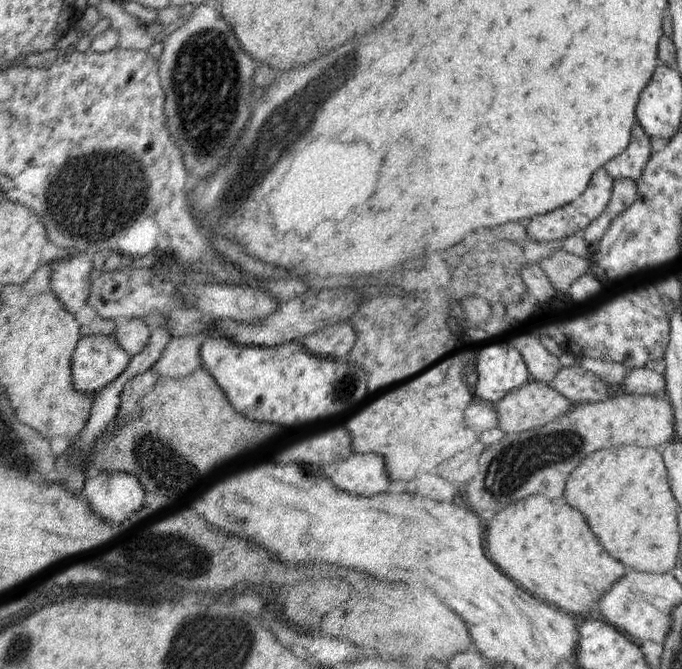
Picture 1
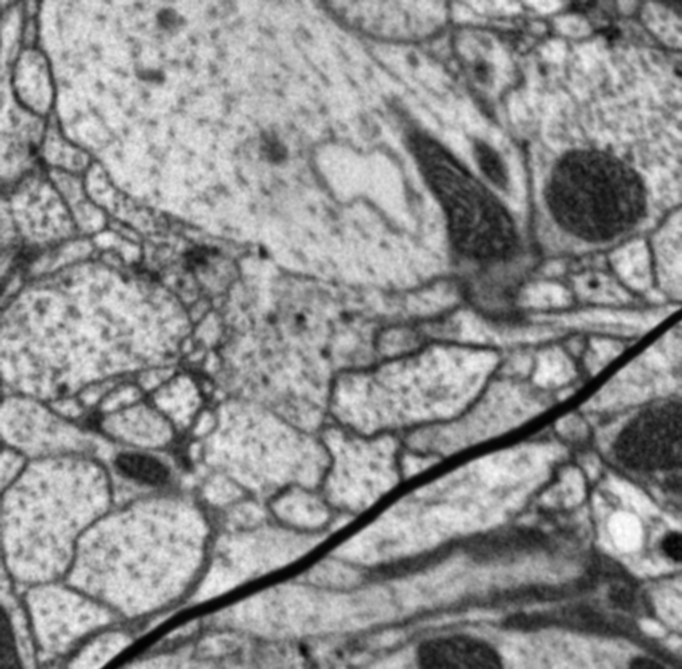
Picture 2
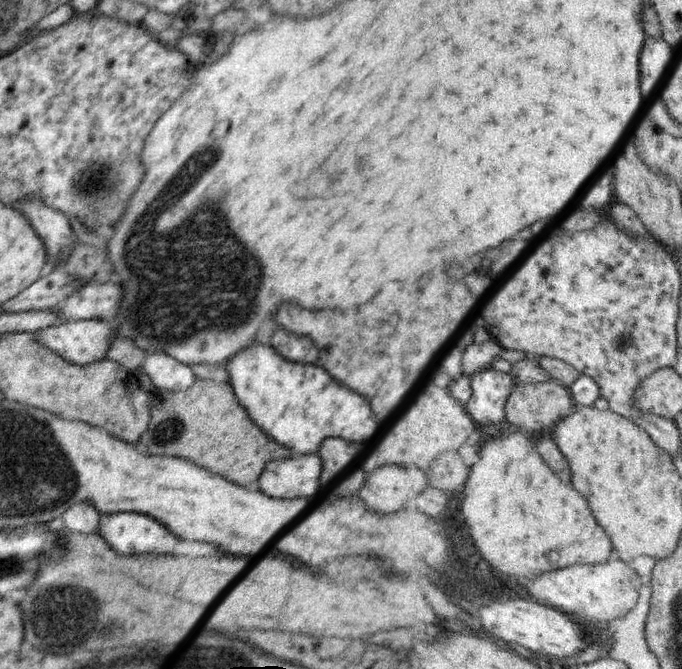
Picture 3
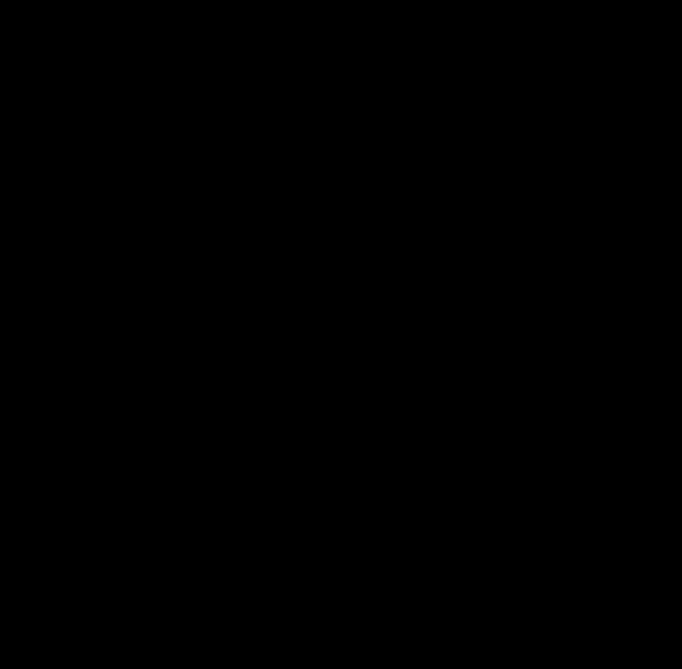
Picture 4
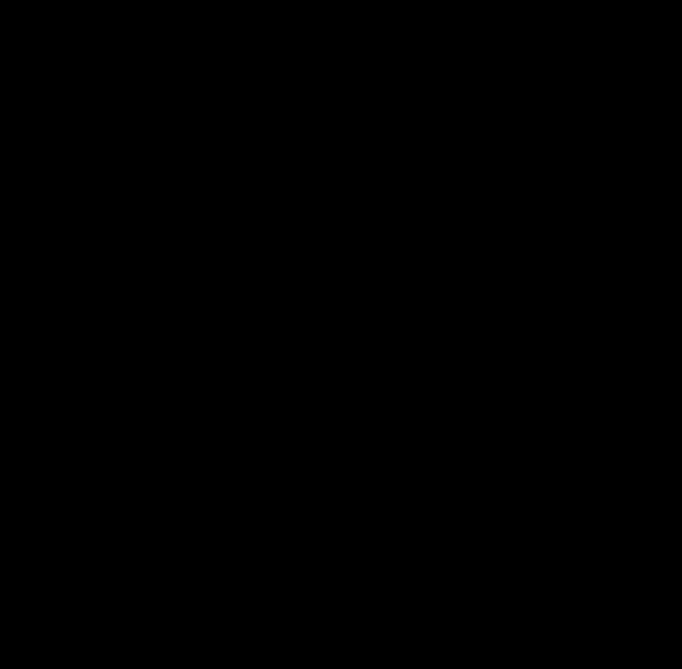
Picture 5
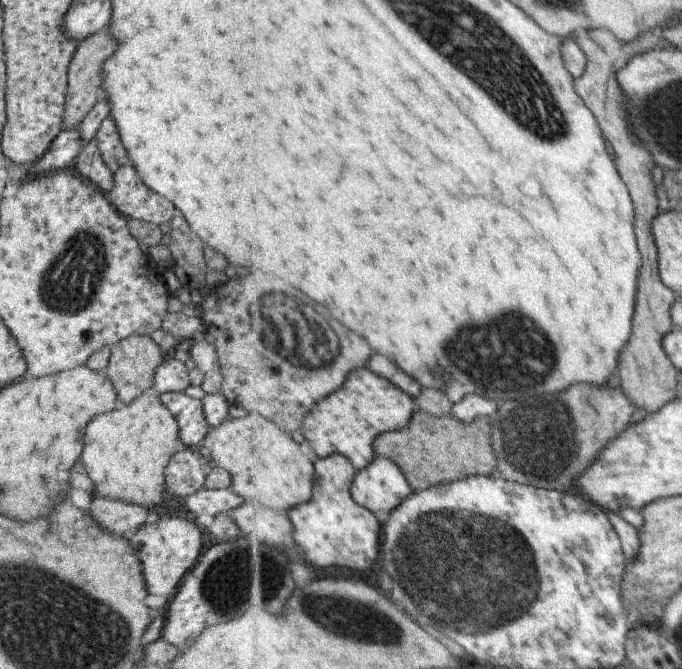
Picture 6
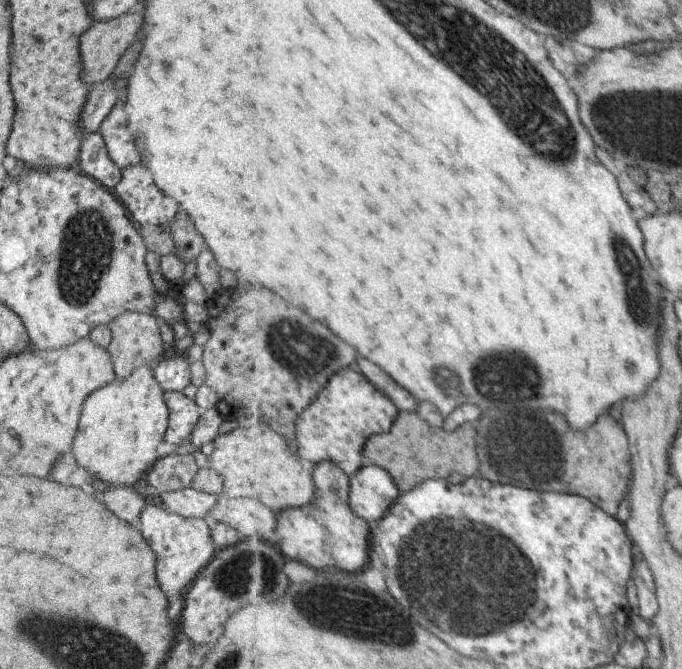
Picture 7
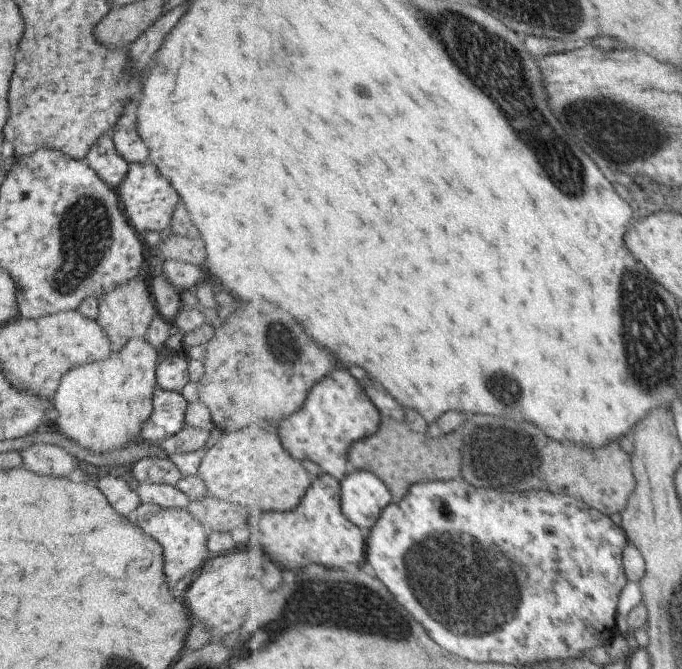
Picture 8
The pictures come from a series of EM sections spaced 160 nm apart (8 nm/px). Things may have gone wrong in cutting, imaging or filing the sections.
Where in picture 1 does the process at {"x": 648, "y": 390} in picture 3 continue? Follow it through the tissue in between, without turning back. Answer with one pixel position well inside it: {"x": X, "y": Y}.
{"x": 540, "y": 461}

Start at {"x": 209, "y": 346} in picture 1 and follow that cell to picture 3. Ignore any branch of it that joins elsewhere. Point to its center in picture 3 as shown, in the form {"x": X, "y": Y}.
{"x": 296, "y": 404}

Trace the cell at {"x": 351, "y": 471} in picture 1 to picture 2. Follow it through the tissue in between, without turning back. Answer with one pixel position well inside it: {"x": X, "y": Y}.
{"x": 305, "y": 511}

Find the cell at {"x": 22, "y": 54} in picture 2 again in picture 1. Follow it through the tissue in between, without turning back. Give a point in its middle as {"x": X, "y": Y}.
{"x": 661, "y": 110}

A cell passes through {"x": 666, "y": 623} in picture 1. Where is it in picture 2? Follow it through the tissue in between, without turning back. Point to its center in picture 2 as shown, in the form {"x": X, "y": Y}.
{"x": 59, "y": 619}

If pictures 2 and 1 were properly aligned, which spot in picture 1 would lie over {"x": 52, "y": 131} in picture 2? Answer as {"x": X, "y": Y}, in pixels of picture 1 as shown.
{"x": 636, "y": 141}

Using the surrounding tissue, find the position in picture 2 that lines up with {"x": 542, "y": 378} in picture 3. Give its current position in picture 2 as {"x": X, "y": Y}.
{"x": 130, "y": 395}

